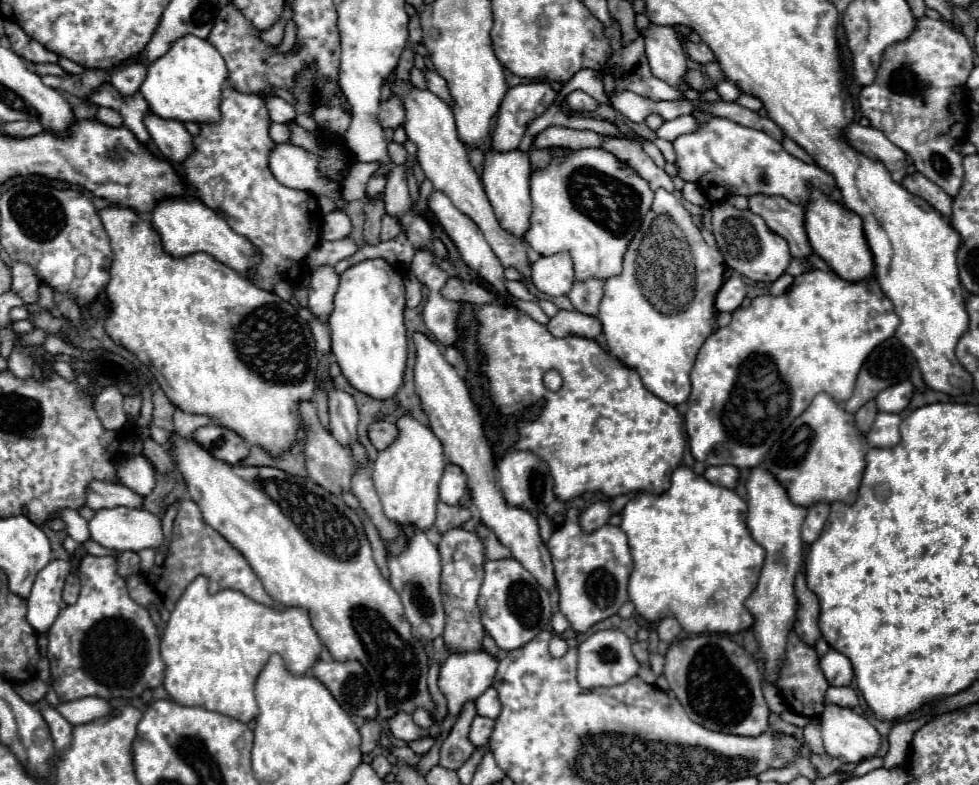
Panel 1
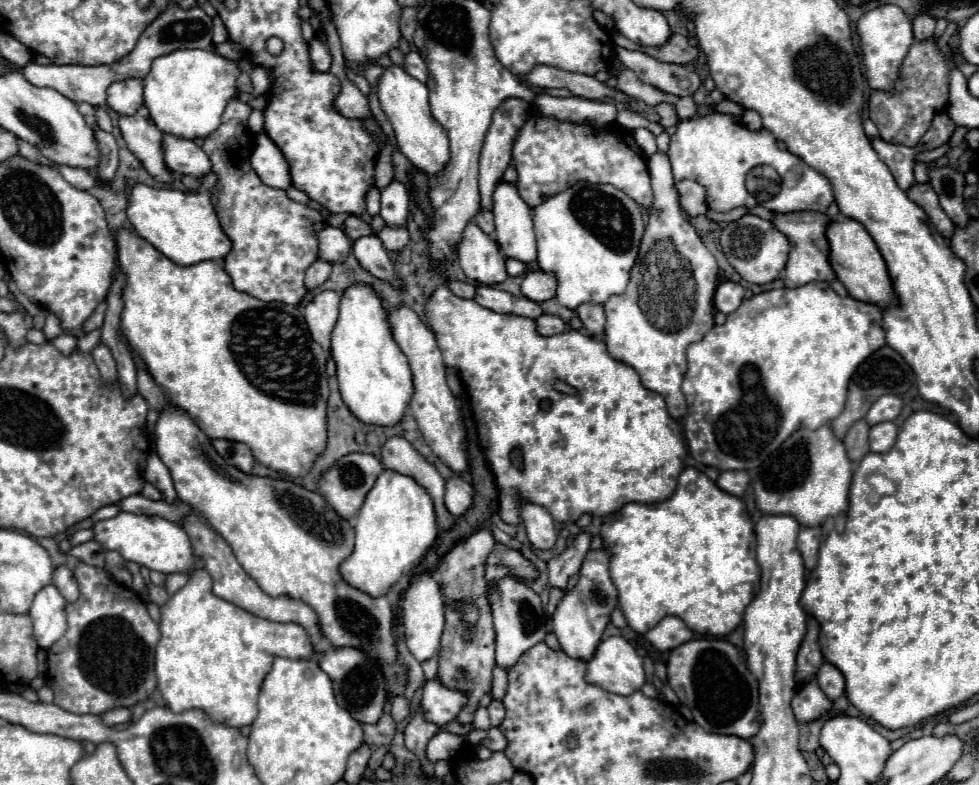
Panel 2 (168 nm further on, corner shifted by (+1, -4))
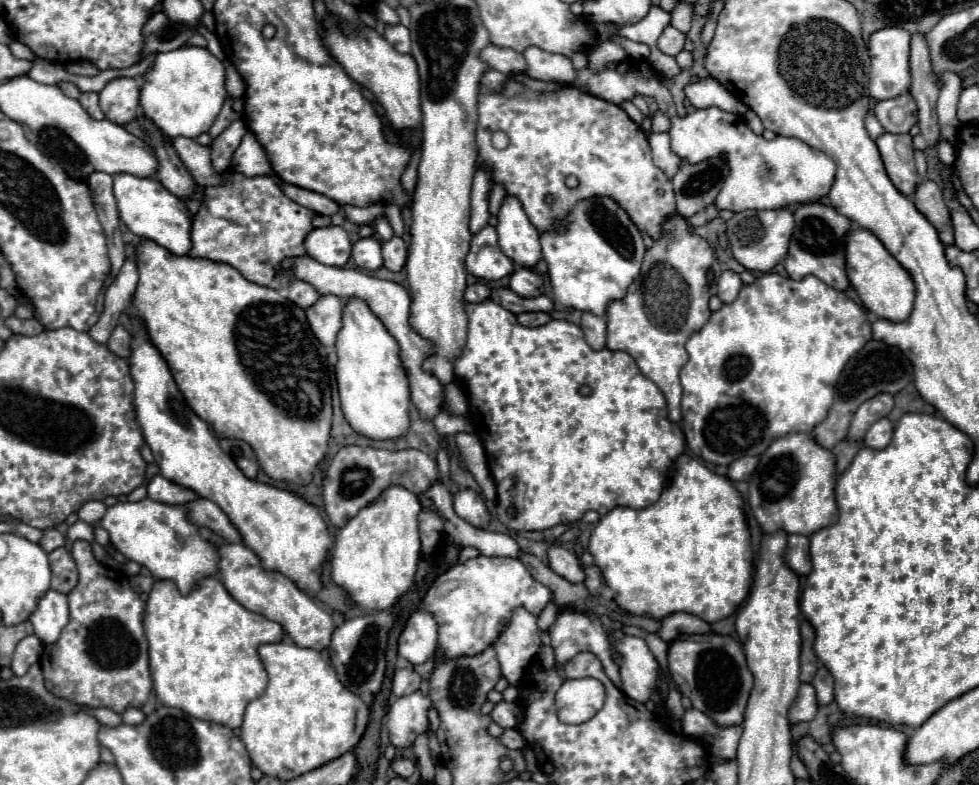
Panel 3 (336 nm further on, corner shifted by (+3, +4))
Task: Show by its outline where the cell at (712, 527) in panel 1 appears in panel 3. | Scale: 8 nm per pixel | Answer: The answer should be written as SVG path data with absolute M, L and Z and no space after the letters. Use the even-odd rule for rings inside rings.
M688 460L676 468L662 496L652 506L640 510L618 506L602 516L592 530L588 550L602 574L606 570L604 580L616 594L616 604L630 614L656 620L672 612L688 612L714 624L734 614L750 592L754 560L742 504L742 496L730 478L718 476L698 460Z

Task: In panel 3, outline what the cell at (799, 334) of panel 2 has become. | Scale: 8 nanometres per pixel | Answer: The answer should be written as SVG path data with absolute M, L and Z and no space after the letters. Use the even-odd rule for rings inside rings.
M772 272L760 274L752 284L748 284L740 290L740 296L732 304L724 304L720 310L716 310L712 314L712 318L708 320L708 324L702 330L698 330L696 334L692 334L686 342L688 362L684 364L684 368L680 372L680 384L684 390L680 426L686 434L688 448L694 454L702 456L706 462L728 466L732 460L738 460L742 456L760 456L772 444L772 440L776 440L780 436L786 436L790 432L812 432L822 420L826 420L826 412L830 410L830 404L833 403L838 376L840 376L842 368L862 348L862 344L866 344L870 340L872 340L872 322L870 322L868 310L864 306L856 304L854 300L850 300L844 292L830 288L826 282L818 280L816 276L806 276L800 282L794 282L792 278L784 278L784 276L772 274Z

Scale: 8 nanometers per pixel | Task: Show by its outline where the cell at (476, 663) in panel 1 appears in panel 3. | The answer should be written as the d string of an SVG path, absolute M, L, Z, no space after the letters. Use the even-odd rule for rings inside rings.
M420 690L412 692L410 696L396 698L386 720L386 730L390 732L390 740L396 748L412 746L414 738L428 730L428 710L432 706L430 696L422 694Z

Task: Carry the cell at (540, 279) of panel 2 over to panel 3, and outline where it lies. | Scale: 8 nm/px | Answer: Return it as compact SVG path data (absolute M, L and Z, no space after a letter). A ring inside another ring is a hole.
M518 268L512 274L512 278L510 278L510 288L518 296L524 296L524 298L544 294L544 282L542 282L542 278L534 270L530 270L530 268Z

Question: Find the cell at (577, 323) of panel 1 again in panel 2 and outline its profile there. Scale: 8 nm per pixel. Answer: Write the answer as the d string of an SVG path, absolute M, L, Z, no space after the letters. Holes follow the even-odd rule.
M540 316L536 318L536 330L542 334L542 336L554 336L554 334L560 334L566 330L566 322L558 316Z

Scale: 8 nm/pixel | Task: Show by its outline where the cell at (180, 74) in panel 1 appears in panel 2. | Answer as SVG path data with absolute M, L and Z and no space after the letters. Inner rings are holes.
M180 50L168 56L160 56L152 62L152 70L144 78L144 104L150 110L150 118L164 132L178 138L206 138L212 134L222 120L222 112L230 100L238 96L236 80L240 76L240 66L234 60L222 58L210 50Z

